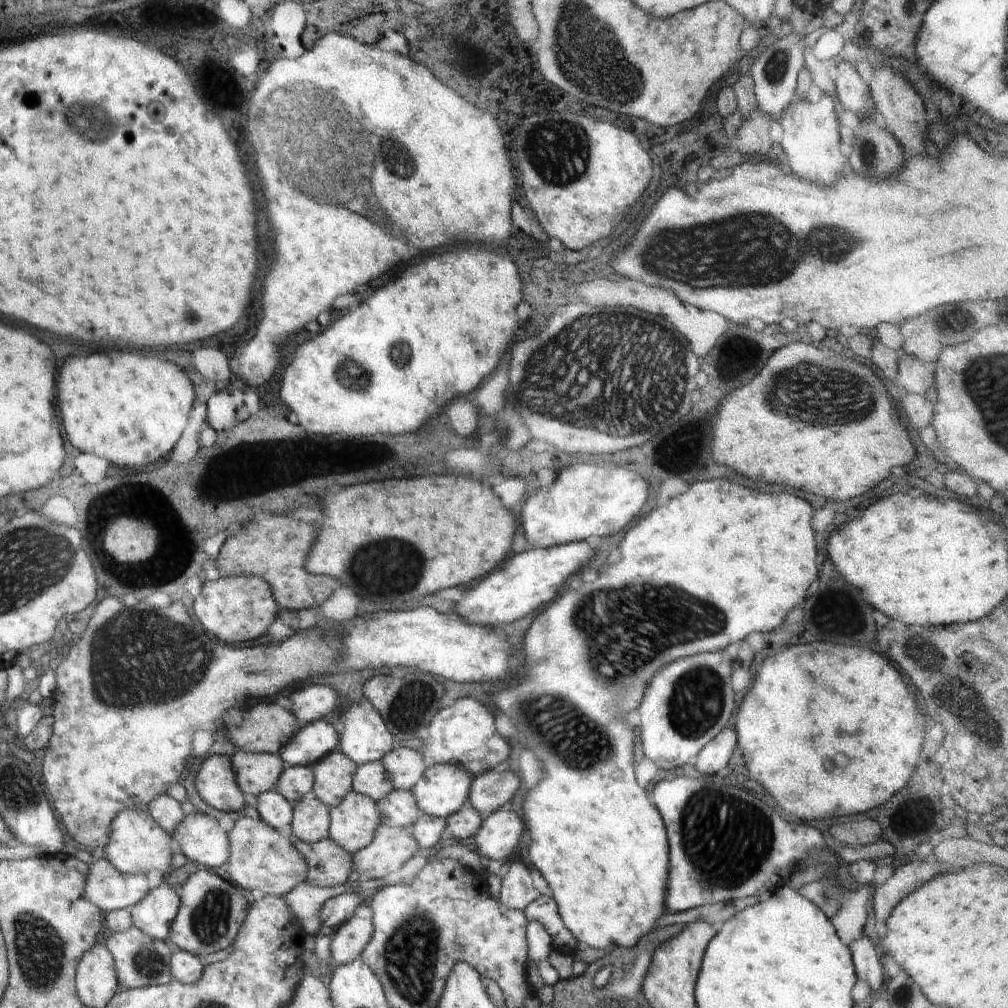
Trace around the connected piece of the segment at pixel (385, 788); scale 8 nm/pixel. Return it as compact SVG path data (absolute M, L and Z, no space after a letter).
M377 761L358 765L352 789L378 802L386 798L394 788L384 764Z

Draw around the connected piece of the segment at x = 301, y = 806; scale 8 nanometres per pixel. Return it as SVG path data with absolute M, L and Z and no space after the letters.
M310 792L294 804L292 834L303 842L313 844L329 838L329 808Z

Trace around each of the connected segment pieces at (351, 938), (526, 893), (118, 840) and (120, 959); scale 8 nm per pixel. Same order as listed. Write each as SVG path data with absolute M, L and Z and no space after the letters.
M350 916L340 926L330 931L332 937L330 963L333 966L348 964L359 958L372 936L372 920L362 916Z
M514 862L505 866L505 875L500 890L500 902L510 910L524 911L538 896L534 888L532 876L522 862Z
M122 810L113 819L112 833L109 845L104 846L100 855L109 860L121 874L148 874L150 870L158 870L162 875L172 870L172 840L171 837L152 819L147 810Z
M130 926L126 932L114 932L104 942L113 954L117 979L124 989L166 985L174 980L170 971L172 951L165 941L154 940L136 926Z

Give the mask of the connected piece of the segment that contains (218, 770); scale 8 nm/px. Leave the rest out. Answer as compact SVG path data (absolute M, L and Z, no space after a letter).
M228 755L205 756L198 767L194 775L194 786L208 806L223 812L241 810L245 806Z

